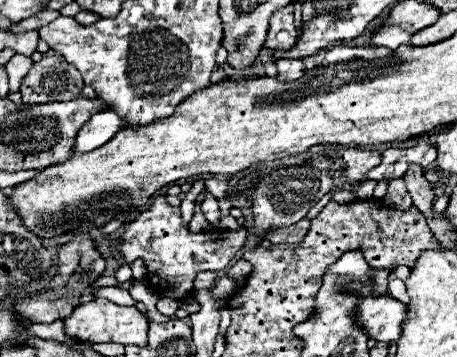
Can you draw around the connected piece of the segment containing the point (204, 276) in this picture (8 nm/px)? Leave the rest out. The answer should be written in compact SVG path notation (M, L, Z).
M199 272L193 280L193 288L195 290L201 290L201 288L211 288L213 282L215 282L215 272Z

